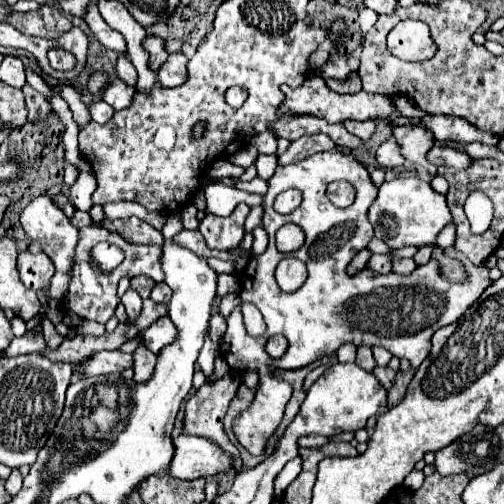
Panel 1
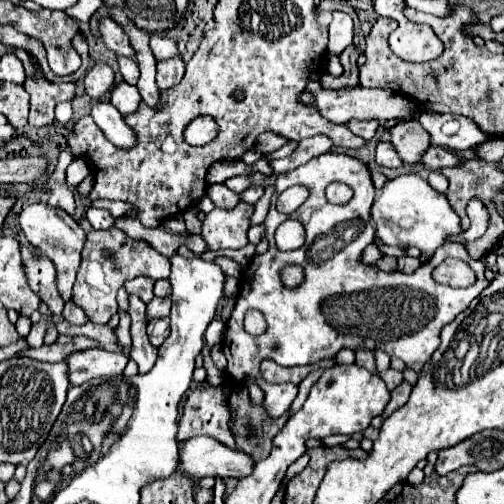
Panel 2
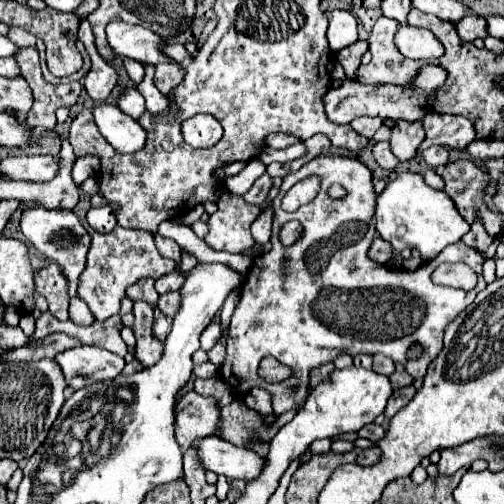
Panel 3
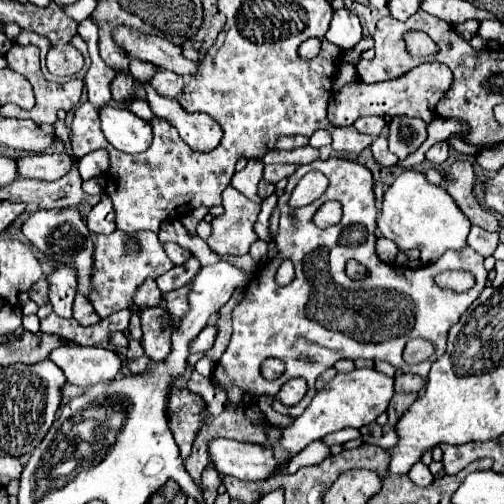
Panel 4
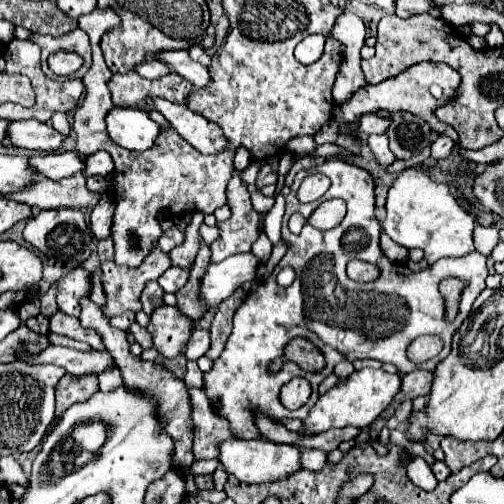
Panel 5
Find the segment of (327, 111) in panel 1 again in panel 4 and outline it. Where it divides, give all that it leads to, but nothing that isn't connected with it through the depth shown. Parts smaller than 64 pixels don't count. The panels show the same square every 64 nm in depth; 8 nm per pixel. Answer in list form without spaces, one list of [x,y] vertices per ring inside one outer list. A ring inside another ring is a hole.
[[[440,62],[420,64],[408,74],[404,74],[400,80],[388,80],[378,84],[364,84],[356,80],[332,94],[328,102],[328,120],[336,126],[350,126],[360,116],[374,114],[374,116],[410,116],[430,122],[436,116],[434,108],[440,96],[444,96],[444,92],[450,86],[452,86],[452,72],[448,66]]]

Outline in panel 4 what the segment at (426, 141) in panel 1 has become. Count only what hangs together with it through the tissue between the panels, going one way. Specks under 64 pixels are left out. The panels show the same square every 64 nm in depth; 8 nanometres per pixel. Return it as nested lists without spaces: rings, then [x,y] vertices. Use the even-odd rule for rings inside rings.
[[[394,118],[390,122],[390,150],[398,156],[398,160],[404,160],[408,154],[416,152],[420,144],[426,140],[426,124],[416,118]]]

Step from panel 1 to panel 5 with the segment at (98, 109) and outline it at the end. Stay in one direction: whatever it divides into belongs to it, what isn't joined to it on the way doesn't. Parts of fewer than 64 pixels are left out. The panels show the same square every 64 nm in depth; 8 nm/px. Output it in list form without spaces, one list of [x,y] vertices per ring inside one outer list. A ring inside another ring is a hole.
[[[112,108],[106,114],[106,130],[114,144],[134,152],[148,150],[158,136],[158,124],[140,108]]]

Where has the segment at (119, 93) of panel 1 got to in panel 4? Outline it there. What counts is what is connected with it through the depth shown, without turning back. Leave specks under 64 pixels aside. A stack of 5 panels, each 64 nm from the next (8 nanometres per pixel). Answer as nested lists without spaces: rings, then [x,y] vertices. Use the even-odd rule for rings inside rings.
[[[132,98],[126,108],[128,108],[132,114],[136,114],[138,118],[142,118],[142,120],[150,121],[150,118],[155,117],[152,110],[148,108],[148,104],[146,104],[144,98]]]

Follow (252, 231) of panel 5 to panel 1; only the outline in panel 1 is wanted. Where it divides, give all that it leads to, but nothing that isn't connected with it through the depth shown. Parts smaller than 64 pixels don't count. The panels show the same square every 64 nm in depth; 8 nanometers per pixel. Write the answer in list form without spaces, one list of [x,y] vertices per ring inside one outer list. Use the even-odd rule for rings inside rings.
[[[238,204],[228,218],[216,218],[208,214],[198,226],[208,248],[216,248],[216,250],[238,248],[238,244],[244,238],[244,220],[248,212],[250,210],[246,204]]]

